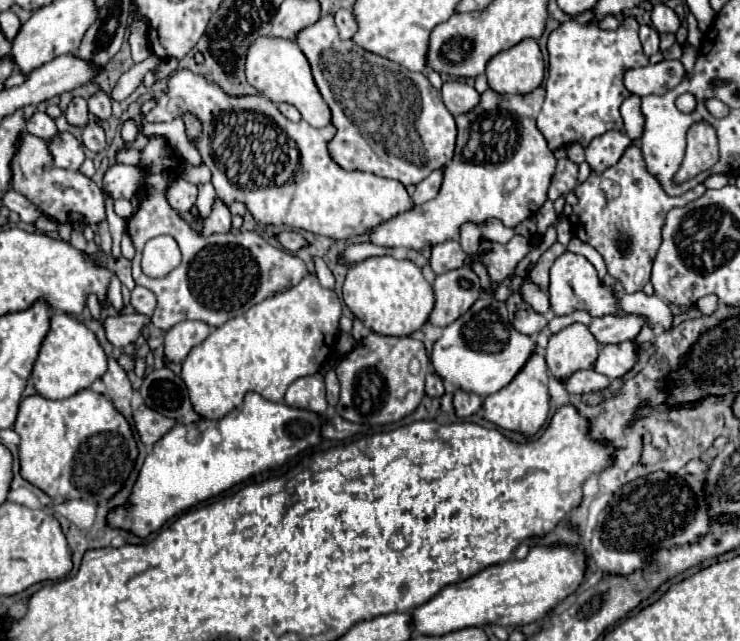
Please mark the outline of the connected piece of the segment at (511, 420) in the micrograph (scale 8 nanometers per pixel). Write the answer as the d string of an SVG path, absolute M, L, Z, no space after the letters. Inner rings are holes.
M535 352L529 362L525 364L525 368L513 378L513 382L509 386L505 386L503 390L485 396L483 400L483 414L489 422L493 422L495 426L503 428L503 430L511 430L511 432L521 432L523 436L533 436L539 432L539 428L545 424L547 414L549 414L549 372L547 372L547 364L543 354Z

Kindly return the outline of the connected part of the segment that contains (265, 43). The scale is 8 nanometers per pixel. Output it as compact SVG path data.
M273 36L257 38L247 52L245 70L247 70L247 82L255 86L269 100L277 104L287 102L295 106L301 112L303 120L309 122L311 126L331 124L331 110L327 102L323 102L323 96L319 94L319 88L315 86L307 56L299 50L299 46L293 40L273 38Z

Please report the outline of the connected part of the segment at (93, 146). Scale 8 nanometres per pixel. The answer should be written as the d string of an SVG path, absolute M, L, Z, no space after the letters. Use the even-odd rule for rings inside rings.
M89 122L87 126L83 126L81 138L91 152L101 152L105 148L105 132L99 122Z

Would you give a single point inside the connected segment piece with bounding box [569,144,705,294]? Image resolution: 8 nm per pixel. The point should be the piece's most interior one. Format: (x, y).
(620, 213)

